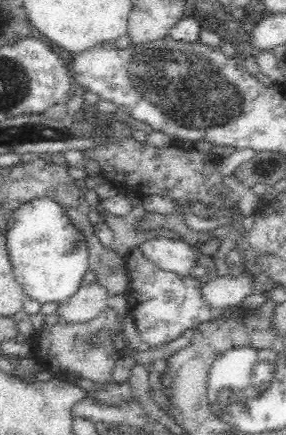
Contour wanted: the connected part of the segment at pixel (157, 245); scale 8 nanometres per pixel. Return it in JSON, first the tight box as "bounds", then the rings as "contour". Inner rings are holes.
{"bounds":[141,238,199,278],"contour":[[[157,238],[143,244],[141,250],[159,270],[173,272],[181,278],[193,278],[191,272],[199,266],[197,250],[193,250],[187,242]]]}

